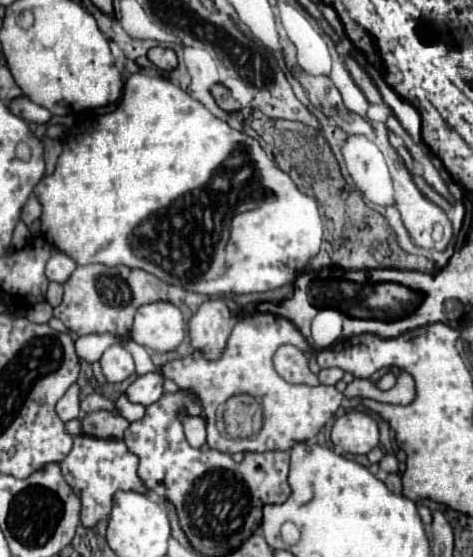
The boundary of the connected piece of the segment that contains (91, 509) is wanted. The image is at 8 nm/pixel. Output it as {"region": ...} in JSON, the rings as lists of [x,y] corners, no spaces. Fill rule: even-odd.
{"region":[[[71,420],[65,424],[67,432],[75,436],[73,450],[67,458],[63,458],[61,472],[65,482],[73,488],[73,492],[81,498],[81,522],[83,526],[95,526],[101,518],[109,518],[111,506],[113,506],[113,494],[117,490],[135,490],[147,494],[147,488],[143,486],[141,478],[137,476],[137,464],[139,460],[127,450],[125,442],[117,442],[113,438],[101,440],[101,438],[87,438],[83,434],[79,420]]]}

